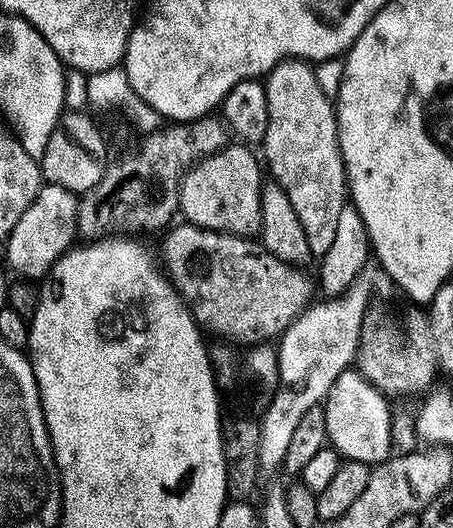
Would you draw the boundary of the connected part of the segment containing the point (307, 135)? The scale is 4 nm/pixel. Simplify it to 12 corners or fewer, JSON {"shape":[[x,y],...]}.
{"shape":[[303,59],[265,77],[262,158],[312,252],[348,193],[335,109]]}

